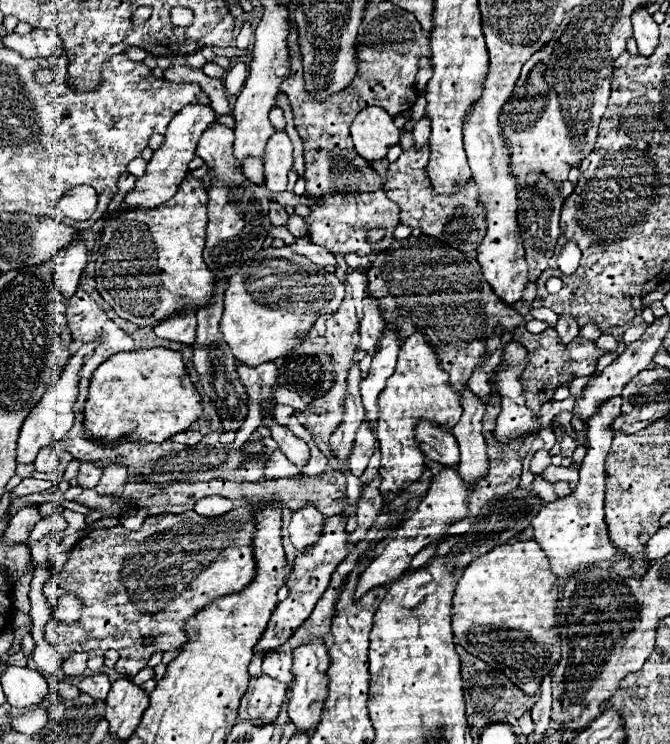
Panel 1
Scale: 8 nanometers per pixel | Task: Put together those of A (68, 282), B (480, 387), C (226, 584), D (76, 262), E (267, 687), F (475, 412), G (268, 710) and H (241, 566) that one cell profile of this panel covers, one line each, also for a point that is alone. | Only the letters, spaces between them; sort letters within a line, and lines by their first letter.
A D
B
C H
E G
F

